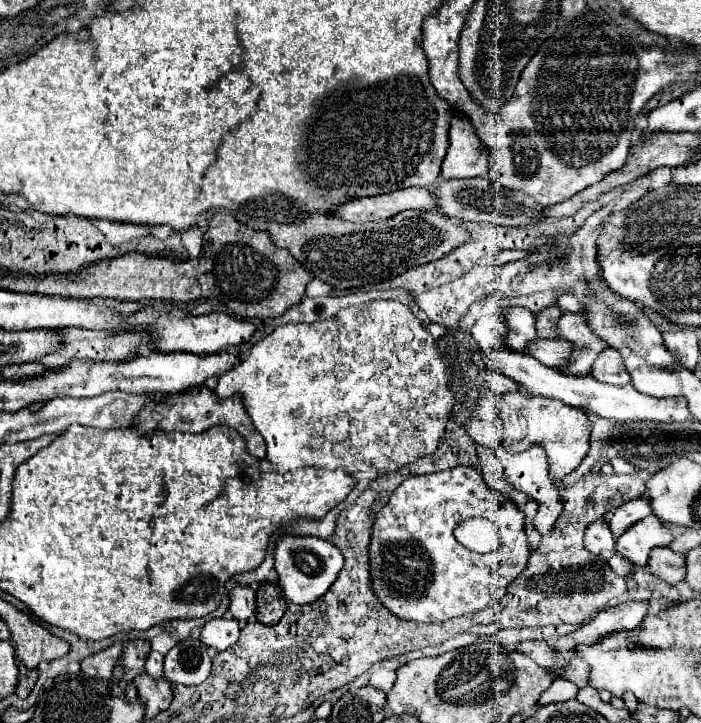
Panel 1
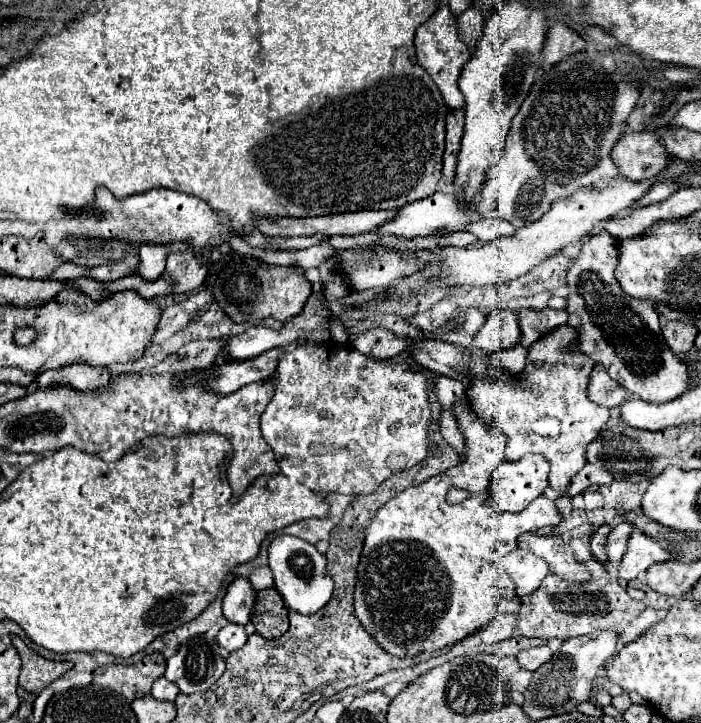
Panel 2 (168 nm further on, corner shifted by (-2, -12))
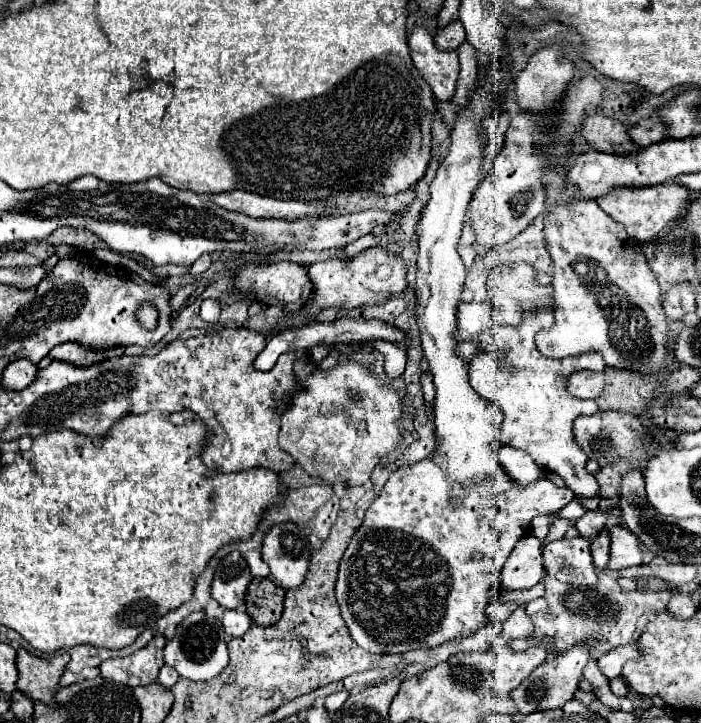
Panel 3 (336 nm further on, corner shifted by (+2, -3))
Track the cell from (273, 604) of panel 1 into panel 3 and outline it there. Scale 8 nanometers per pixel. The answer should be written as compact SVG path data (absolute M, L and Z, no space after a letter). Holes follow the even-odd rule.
M253 577L245 595L247 613L255 623L263 627L273 625L281 619L283 599L285 599L285 591L277 587L271 579Z

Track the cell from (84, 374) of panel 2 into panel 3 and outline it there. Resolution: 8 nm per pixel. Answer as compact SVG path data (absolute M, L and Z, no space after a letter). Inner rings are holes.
M65 343L65 345L55 347L49 355L51 355L53 359L59 359L59 361L67 361L67 363L73 363L73 365L89 367L89 365L101 363L103 359L111 359L111 357L123 355L123 347L111 347L111 349L99 351L99 349L83 347L83 345L79 345L79 343Z

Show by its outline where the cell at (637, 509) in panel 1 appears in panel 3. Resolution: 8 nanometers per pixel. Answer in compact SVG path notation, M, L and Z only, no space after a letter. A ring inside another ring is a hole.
M601 531L593 541L591 541L591 557L593 563L599 571L607 569L607 561L609 561L609 535L607 531Z

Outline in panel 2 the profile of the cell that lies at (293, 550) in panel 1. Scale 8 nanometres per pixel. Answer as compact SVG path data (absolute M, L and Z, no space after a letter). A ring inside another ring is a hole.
M277 536L269 546L269 568L273 570L277 592L283 596L287 608L301 614L315 614L329 602L333 594L333 580L325 566L325 556L319 554L313 544L307 544L295 536Z

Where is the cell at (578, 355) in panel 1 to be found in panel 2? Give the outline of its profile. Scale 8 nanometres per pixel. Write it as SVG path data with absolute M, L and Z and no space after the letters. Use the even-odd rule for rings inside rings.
M563 324L551 332L547 332L543 338L539 338L529 348L527 356L529 364L523 374L519 374L517 384L509 386L499 380L473 380L469 388L469 400L475 412L479 412L479 418L489 424L489 428L503 430L507 434L507 452L505 460L519 460L525 454L541 454L551 462L549 472L549 486L557 492L565 492L571 484L571 478L587 464L587 444L595 440L609 420L609 410L591 402L587 398L587 386L589 386L589 374L595 366L595 362L579 350L577 344L577 332L575 328Z

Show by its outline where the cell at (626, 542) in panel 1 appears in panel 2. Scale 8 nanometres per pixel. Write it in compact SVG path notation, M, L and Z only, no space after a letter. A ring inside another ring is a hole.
M635 528L631 532L629 544L627 544L627 552L625 552L623 560L617 566L617 574L619 574L619 578L635 580L651 564L669 560L671 556L673 554L669 554L665 548L661 548L657 540L653 540L651 536L647 536L645 532L641 532L641 530Z

